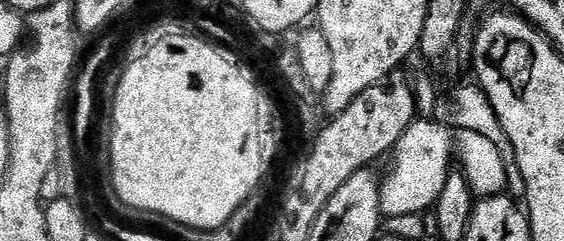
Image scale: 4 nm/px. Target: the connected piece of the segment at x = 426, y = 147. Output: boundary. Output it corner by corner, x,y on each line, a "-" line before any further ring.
419,118
394,146
394,164
391,165
386,179
384,175
378,189
380,209
387,220
402,219
405,215
421,216
423,212
431,210
440,197
440,189
444,189
444,181
451,166
450,154
454,151
451,128
446,125
441,127
440,124
442,123
429,118

